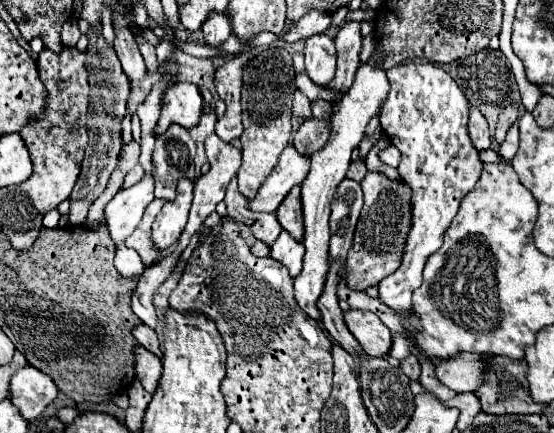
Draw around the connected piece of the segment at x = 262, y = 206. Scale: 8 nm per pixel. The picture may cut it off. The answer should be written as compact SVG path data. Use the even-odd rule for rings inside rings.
M287 146L281 152L279 166L271 176L265 180L265 184L259 188L257 196L249 200L249 208L253 212L275 212L281 204L281 200L289 194L289 190L305 180L309 172L309 156L295 150L295 146Z

